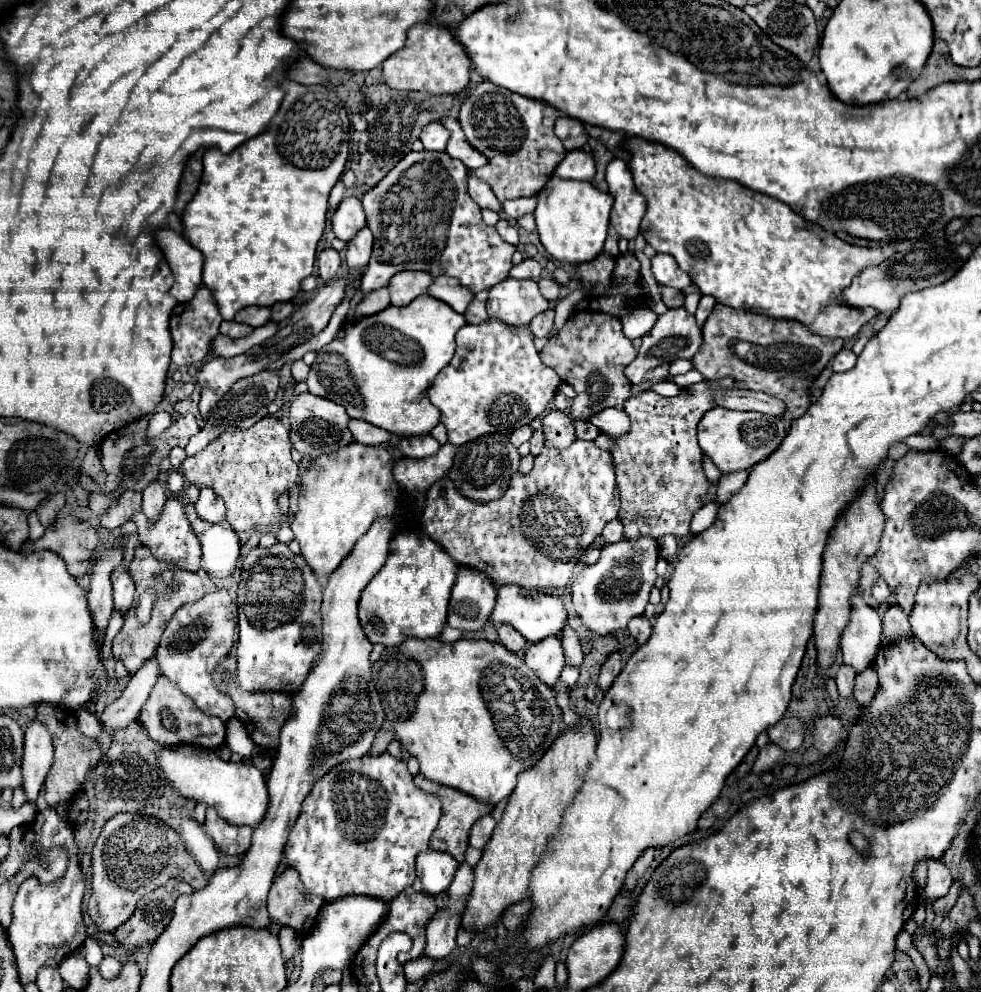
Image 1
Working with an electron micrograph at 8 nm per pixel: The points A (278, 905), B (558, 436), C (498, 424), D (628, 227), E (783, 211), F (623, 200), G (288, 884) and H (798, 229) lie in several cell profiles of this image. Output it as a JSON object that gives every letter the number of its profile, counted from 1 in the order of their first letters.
{"A":1,"B":2,"C":3,"D":4,"E":5,"F":4,"G":1,"H":5}

